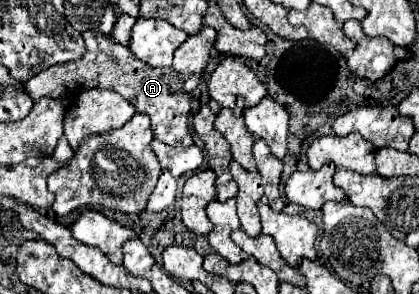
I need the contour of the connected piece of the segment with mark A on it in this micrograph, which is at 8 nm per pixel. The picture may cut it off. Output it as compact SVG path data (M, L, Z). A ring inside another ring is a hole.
M84 31L82 33L84 37L84 45L86 45L86 53L76 59L76 61L70 61L70 63L64 63L64 65L52 65L44 71L40 71L38 75L34 75L32 79L26 81L26 93L38 101L40 97L62 97L64 93L66 95L78 95L86 89L92 89L92 87L102 87L102 89L114 89L116 93L120 93L126 101L130 101L138 113L146 113L152 121L152 133L156 139L172 145L172 147L188 147L192 145L192 137L190 137L190 131L188 131L188 113L190 113L190 95L182 89L182 77L180 73L176 73L172 67L150 67L150 65L144 65L142 61L136 61L132 57L132 53L114 41L112 35L104 35L100 31Z

